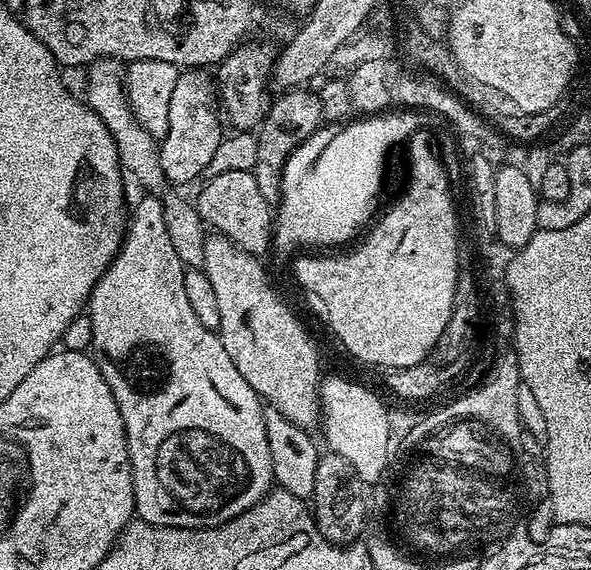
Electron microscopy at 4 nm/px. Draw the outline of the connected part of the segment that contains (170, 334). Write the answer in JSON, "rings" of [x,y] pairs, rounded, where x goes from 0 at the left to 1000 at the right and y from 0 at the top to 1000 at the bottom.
{"rings":[[[247,340],[247,346],[228,361],[227,372],[223,365],[217,379],[217,398],[206,416],[206,433],[193,447],[193,458],[179,468],[179,477],[162,495],[159,511],[152,514],[151,616],[156,619],[159,640],[188,684],[190,698],[196,702],[210,744],[232,911],[272,926],[362,926],[369,919],[398,912],[406,902],[413,902],[413,895],[445,877],[464,849],[460,796],[453,789],[453,761],[447,754],[443,733],[447,712],[440,696],[426,684],[426,677],[413,670],[393,628],[386,628],[386,614],[379,614],[367,581],[338,572],[338,565],[332,565],[332,549],[325,546],[325,535],[318,530],[318,516],[311,516],[311,467],[291,432],[291,418],[284,418],[284,396],[277,396],[274,375],[274,351],[261,344],[266,342]]]}

